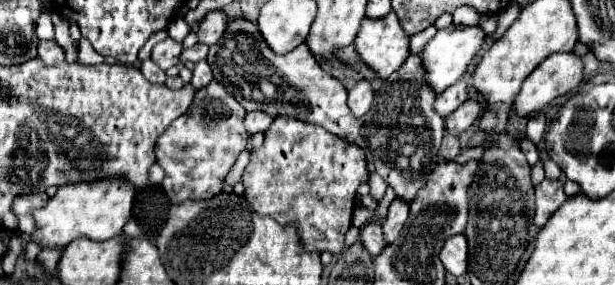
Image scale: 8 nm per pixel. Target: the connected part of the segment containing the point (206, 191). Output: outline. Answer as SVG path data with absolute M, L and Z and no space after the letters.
M215 80L203 90L197 90L189 110L157 140L157 164L165 170L161 186L173 204L183 200L213 198L221 192L227 172L249 140L243 118L245 108Z

